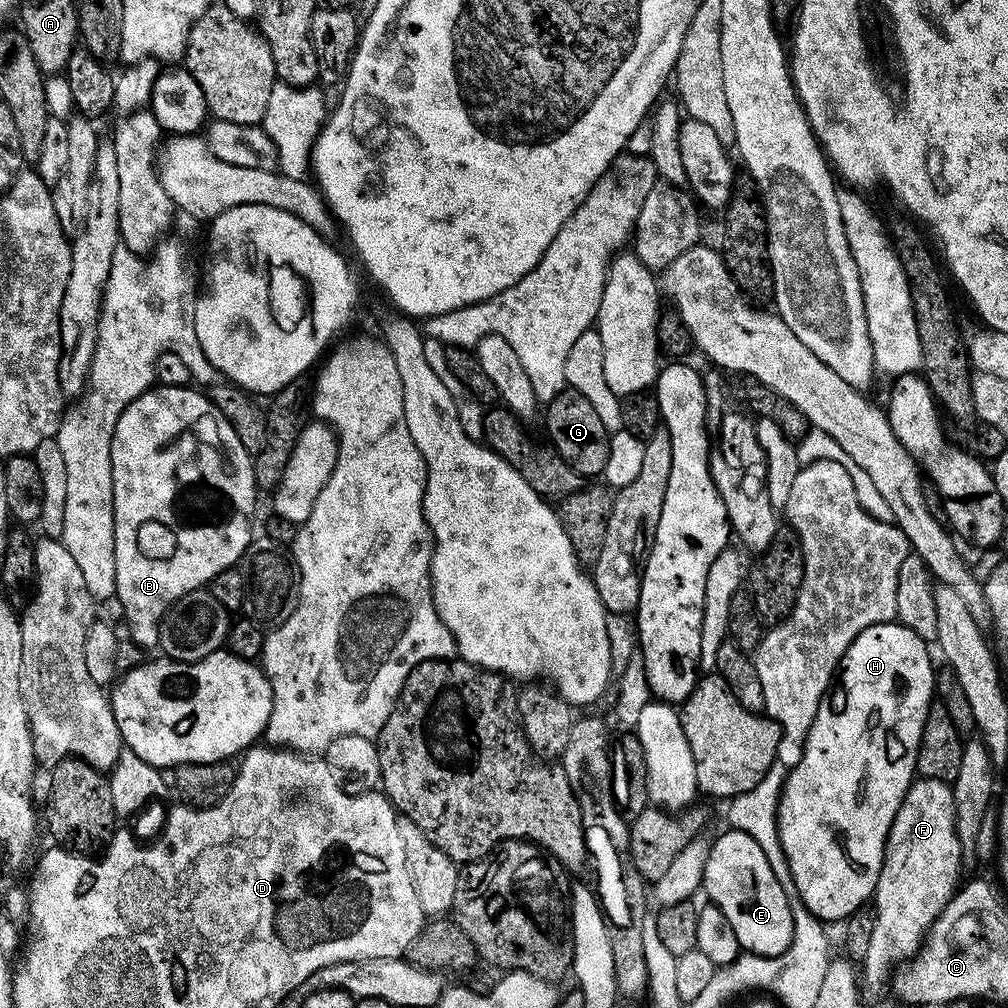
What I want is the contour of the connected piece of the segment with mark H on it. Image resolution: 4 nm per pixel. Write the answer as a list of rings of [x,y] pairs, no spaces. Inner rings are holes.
[[[893,622],[879,624],[862,630],[842,654],[840,666],[835,677],[828,686],[828,692],[818,706],[818,714],[814,718],[814,726],[810,726],[810,734],[804,743],[802,758],[798,766],[787,769],[784,777],[784,788],[781,790],[780,801],[777,803],[777,832],[781,840],[782,850],[789,862],[789,870],[796,886],[799,900],[810,909],[822,922],[839,920],[844,922],[857,910],[863,909],[864,900],[871,901],[876,894],[876,883],[884,861],[884,847],[888,841],[888,831],[894,822],[894,814],[898,814],[898,806],[902,806],[902,798],[917,775],[916,755],[919,753],[919,742],[923,738],[923,724],[926,722],[928,709],[934,703],[936,677],[932,668],[932,656],[928,653],[929,641],[918,638],[914,630],[905,624]]]

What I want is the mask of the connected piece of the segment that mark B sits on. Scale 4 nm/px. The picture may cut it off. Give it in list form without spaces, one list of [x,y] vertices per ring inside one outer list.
[[[163,386],[149,387],[118,418],[112,435],[110,446],[110,466],[112,467],[112,489],[114,490],[114,570],[116,571],[116,595],[124,607],[124,616],[128,619],[127,635],[139,648],[145,650],[155,649],[160,642],[160,621],[168,612],[168,607],[175,600],[182,598],[187,592],[195,588],[208,586],[213,578],[227,568],[233,567],[244,555],[248,543],[254,538],[252,532],[252,515],[256,512],[256,496],[258,489],[255,482],[255,466],[253,453],[238,442],[238,434],[234,434],[234,426],[222,418],[218,409],[208,401],[203,391],[192,386],[183,388],[166,388]]]

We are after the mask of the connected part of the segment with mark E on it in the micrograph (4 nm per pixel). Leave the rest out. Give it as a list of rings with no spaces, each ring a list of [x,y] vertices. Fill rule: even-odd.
[[[727,830],[720,837],[715,837],[712,840],[712,849],[710,854],[706,858],[706,870],[704,871],[704,883],[702,885],[703,895],[708,895],[707,899],[713,904],[717,904],[722,910],[722,914],[726,914],[726,922],[730,922],[730,926],[734,929],[734,934],[738,938],[741,949],[745,953],[753,956],[781,956],[790,946],[792,941],[792,935],[794,934],[794,918],[791,916],[791,901],[788,900],[786,892],[783,886],[778,882],[777,875],[771,870],[770,864],[766,860],[766,856],[762,852],[762,847],[758,846],[757,842],[754,842],[754,838],[748,833],[737,830]]]

